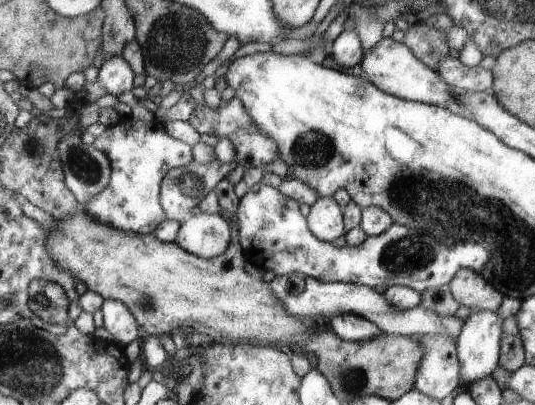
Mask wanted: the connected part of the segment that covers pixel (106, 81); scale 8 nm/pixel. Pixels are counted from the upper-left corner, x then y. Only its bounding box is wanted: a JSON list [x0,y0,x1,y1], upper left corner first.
[97,56,135,96]

